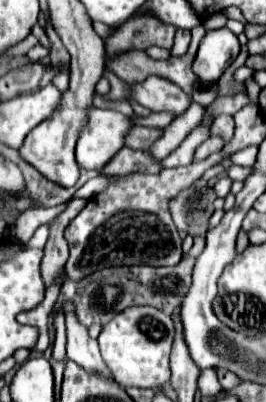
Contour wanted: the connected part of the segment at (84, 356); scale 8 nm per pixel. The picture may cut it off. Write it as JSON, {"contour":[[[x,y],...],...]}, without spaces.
{"contour":[[[66,302],[64,310],[66,310],[66,334],[68,334],[68,342],[66,342],[68,358],[80,364],[84,370],[96,372],[102,378],[112,380],[112,372],[108,370],[108,366],[100,356],[98,342],[88,336],[88,330],[80,326],[80,322],[76,322],[76,316],[72,314],[72,304]]]}

